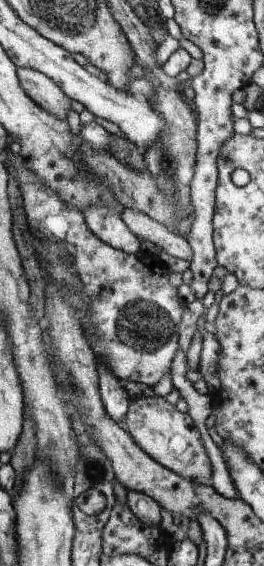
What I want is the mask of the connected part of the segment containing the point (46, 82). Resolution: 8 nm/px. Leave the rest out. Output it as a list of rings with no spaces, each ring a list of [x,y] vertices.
[[[26,67],[18,68],[18,76],[26,94],[35,103],[45,107],[50,114],[54,113],[59,119],[66,119],[70,107],[70,98],[48,76]]]

